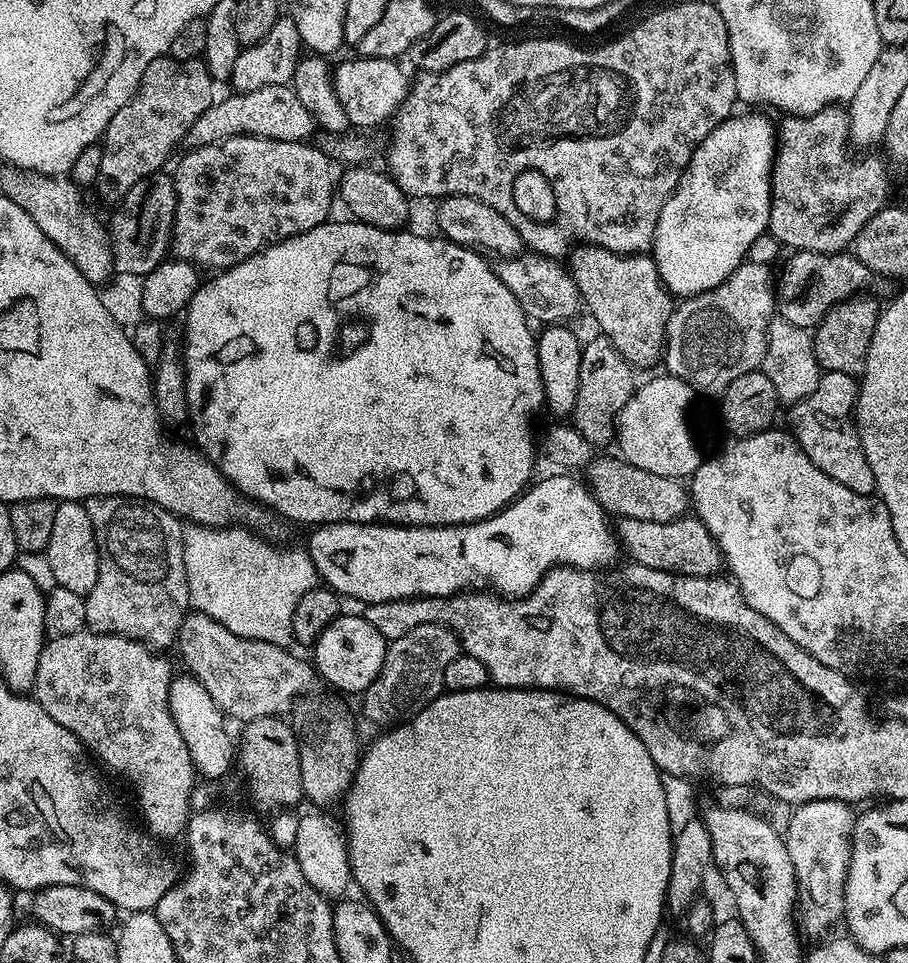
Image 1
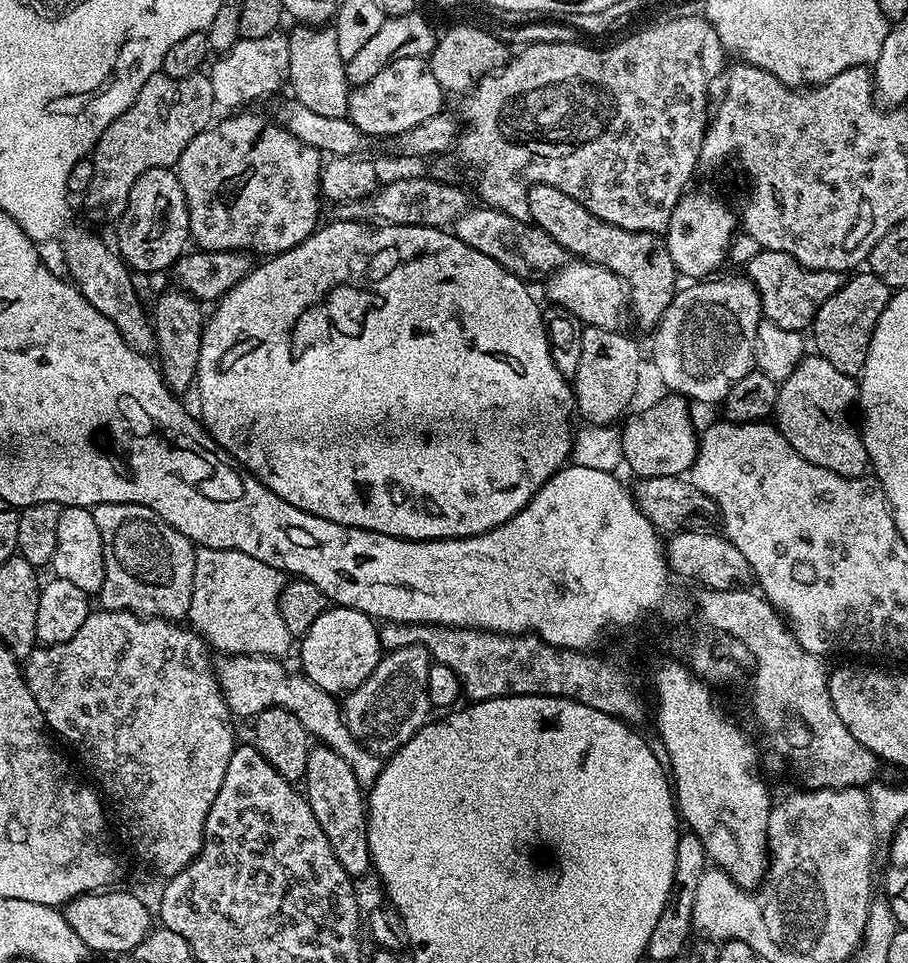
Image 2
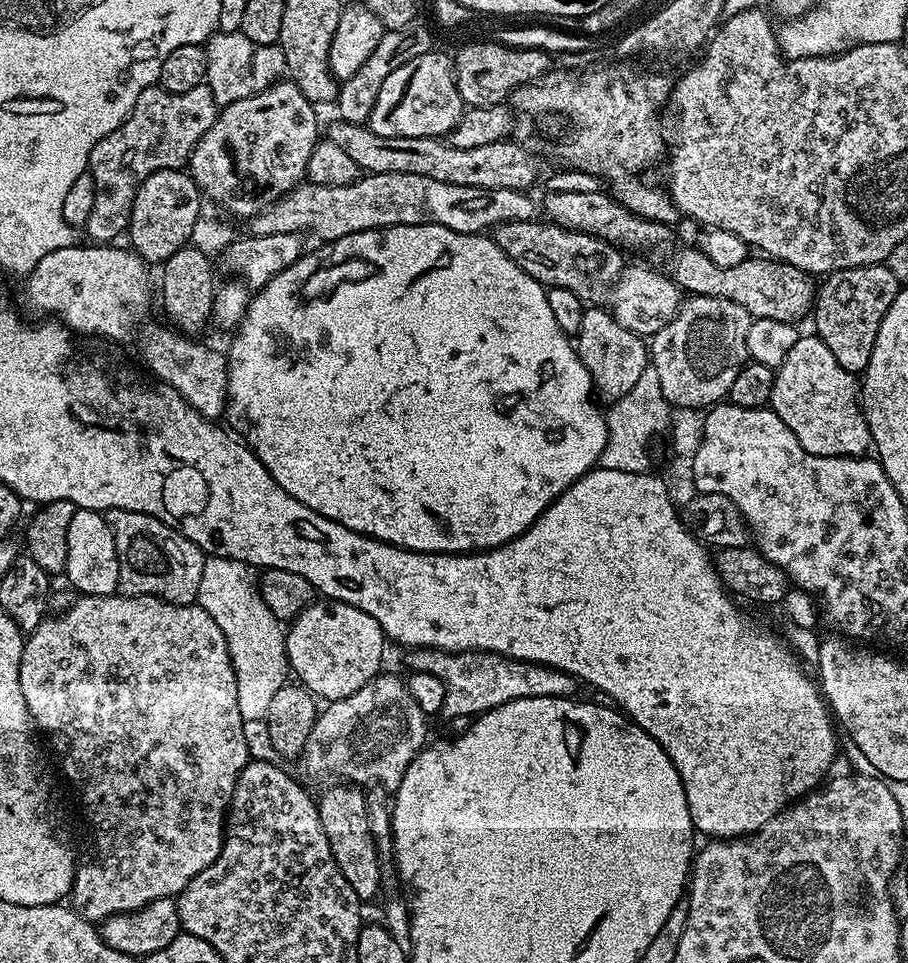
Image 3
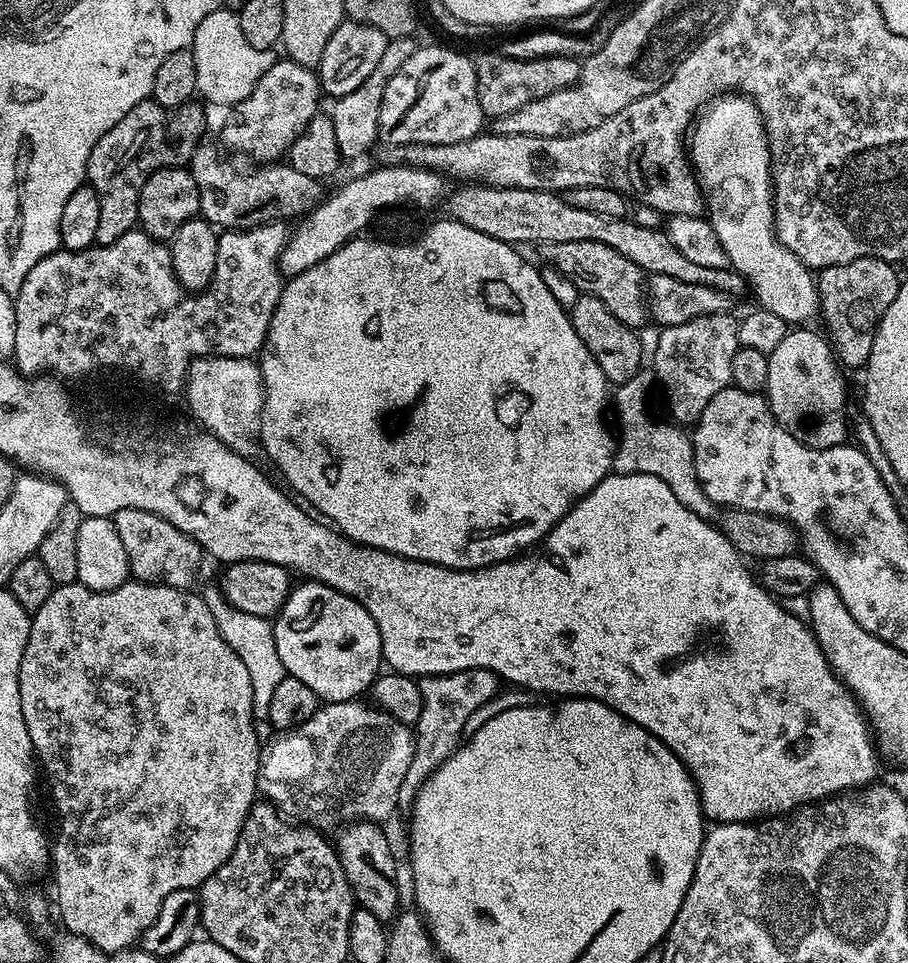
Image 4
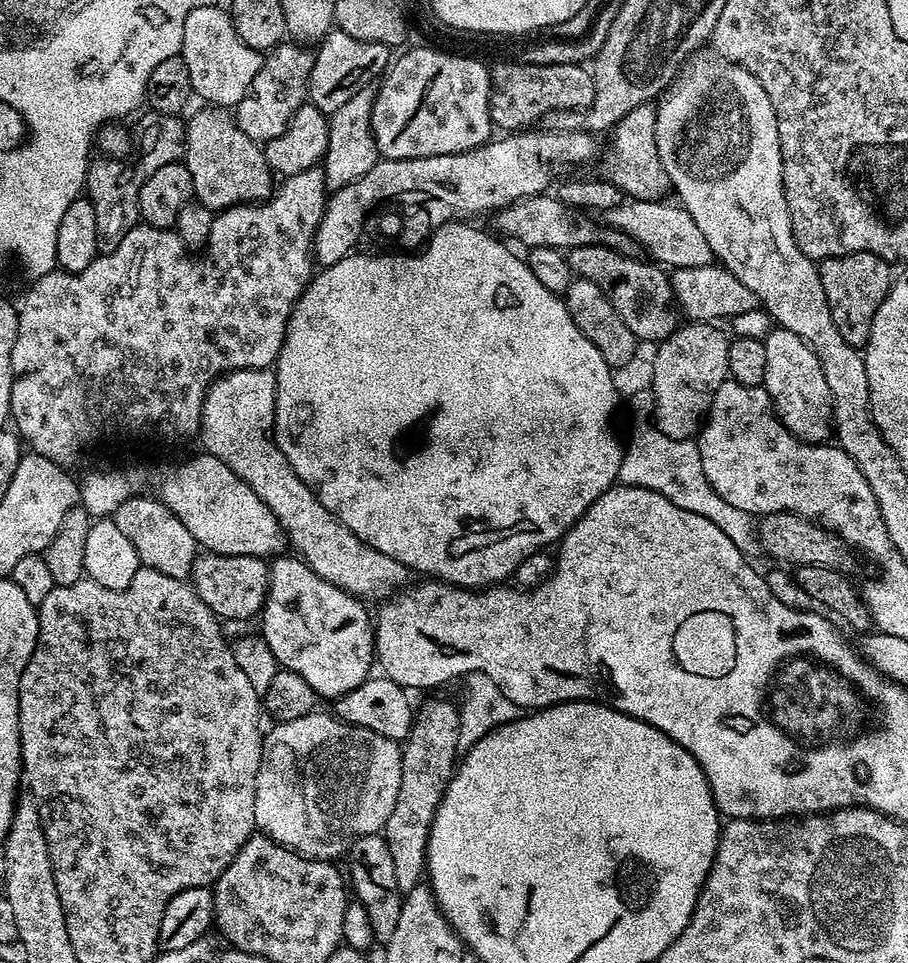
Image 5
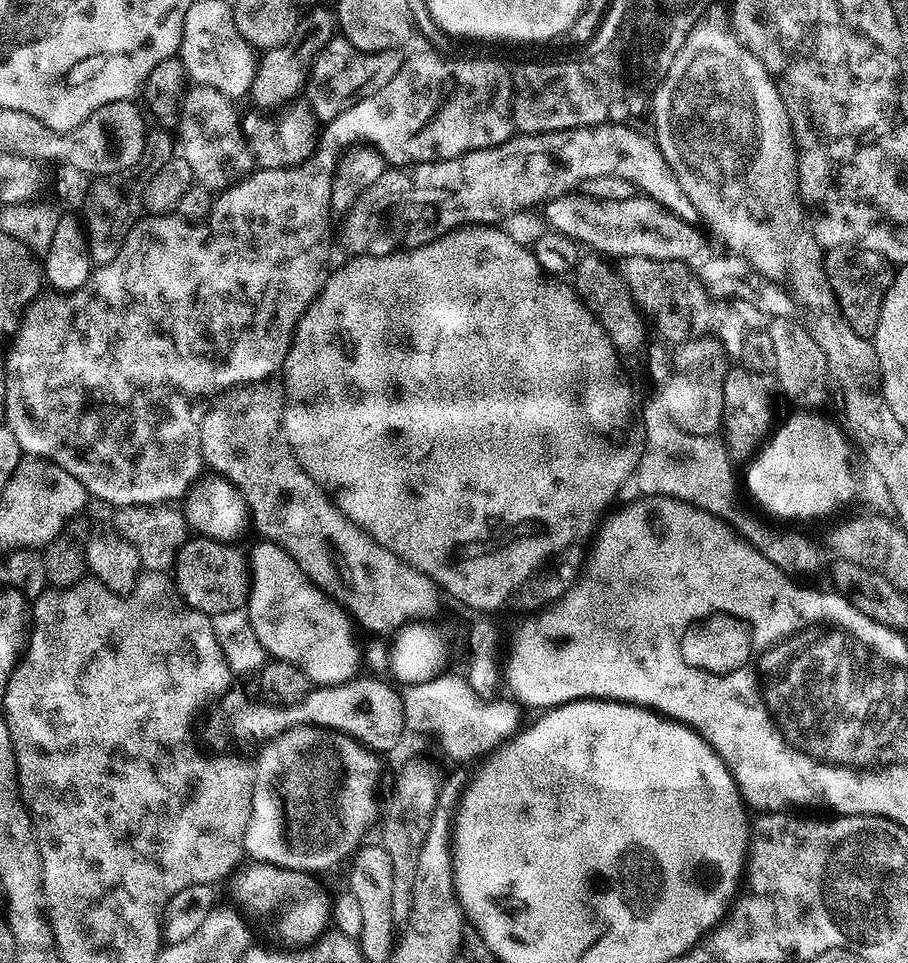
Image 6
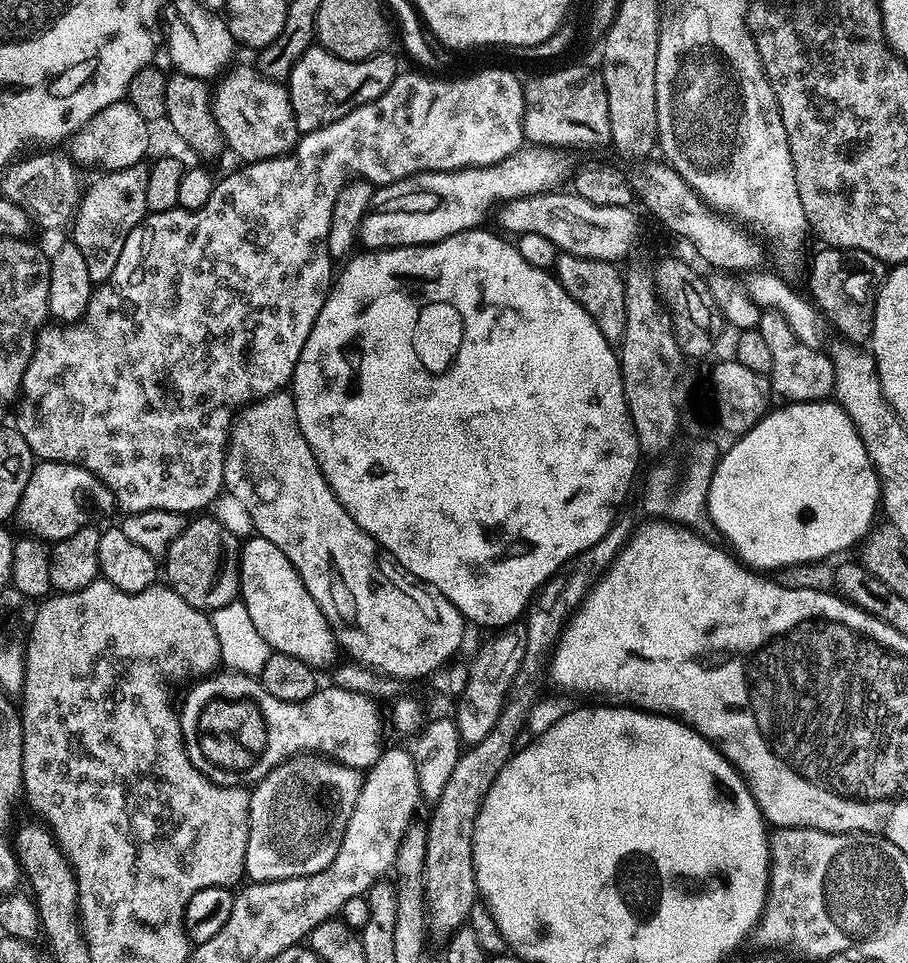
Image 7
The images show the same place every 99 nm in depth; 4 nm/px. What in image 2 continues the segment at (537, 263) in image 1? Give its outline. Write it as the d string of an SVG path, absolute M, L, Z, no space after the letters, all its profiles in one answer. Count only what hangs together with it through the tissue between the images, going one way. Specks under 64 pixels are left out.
M570 260L558 268L556 272L551 273L546 284L546 296L554 304L560 306L561 311L575 316L575 318L587 327L600 329L619 329L619 322L622 318L622 308L628 304L628 290L625 281L618 278L612 271L604 267L598 267L597 264L591 264L588 261Z

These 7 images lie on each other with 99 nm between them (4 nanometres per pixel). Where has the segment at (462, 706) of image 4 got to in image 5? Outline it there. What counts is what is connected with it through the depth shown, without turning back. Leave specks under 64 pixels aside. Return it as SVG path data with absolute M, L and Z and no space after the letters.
M432 700L424 705L412 722L412 732L403 741L402 786L398 786L398 802L386 818L382 835L390 846L394 874L402 894L421 883L428 850L428 835L440 799L448 789L458 764L460 709L448 700Z

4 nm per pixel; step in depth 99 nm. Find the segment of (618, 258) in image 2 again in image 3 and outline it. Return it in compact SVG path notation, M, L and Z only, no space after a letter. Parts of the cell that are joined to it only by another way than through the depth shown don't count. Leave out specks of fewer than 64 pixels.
M548 192L542 200L542 212L553 224L562 228L569 228L571 232L585 232L605 240L608 244L615 244L621 250L633 248L636 252L648 252L651 248L660 248L674 240L674 232L667 224L660 224L656 220L647 220L636 216L630 209L604 192Z

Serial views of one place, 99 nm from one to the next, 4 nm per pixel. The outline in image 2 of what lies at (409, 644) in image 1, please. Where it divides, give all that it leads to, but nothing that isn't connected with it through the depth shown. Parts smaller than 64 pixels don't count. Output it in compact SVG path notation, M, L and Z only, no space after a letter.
M400 646L393 656L385 655L378 666L366 678L360 688L347 693L343 701L344 719L353 736L361 742L373 740L377 757L387 758L398 751L406 741L414 738L418 730L429 719L428 712L433 711L432 699L428 697L428 669L432 667L433 657L428 657L424 648L417 646Z

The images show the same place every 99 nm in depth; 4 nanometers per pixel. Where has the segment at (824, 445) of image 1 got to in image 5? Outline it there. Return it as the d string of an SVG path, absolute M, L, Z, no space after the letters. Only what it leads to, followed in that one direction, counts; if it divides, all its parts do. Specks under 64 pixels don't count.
M776 326L763 338L766 346L766 374L763 388L772 399L772 409L788 431L809 444L823 444L833 435L832 391L826 382L822 362L806 340Z

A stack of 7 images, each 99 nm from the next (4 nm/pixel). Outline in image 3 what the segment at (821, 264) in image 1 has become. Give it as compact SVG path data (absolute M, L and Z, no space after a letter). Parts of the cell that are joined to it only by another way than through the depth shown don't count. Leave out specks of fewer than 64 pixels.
M680 246L668 260L666 275L680 289L681 293L706 298L730 298L738 302L754 318L770 318L775 322L795 325L814 308L813 277L809 273L771 258L747 258L738 266L720 267L712 262L696 246Z

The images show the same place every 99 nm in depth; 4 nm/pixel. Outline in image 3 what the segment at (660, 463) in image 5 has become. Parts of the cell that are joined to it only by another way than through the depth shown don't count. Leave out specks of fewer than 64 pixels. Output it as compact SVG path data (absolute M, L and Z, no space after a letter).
M649 366L642 370L630 394L622 394L622 398L607 405L608 441L600 455L599 467L623 472L648 472L648 443L655 436L663 437L669 431L670 414L668 399L662 394L662 382L658 382L658 370Z

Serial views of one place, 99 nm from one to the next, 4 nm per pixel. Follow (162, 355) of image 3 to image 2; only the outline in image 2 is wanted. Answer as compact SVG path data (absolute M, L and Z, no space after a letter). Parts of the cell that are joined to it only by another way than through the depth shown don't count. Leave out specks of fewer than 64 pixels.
M71 232L67 233L68 241L64 244L64 256L68 259L69 270L72 271L71 279L75 281L87 300L99 312L106 314L106 318L110 318L114 326L118 326L124 341L134 351L151 353L151 348L153 351L157 347L154 325L146 308L144 312L143 306L140 305L140 296L132 285L133 273L124 263L119 251L92 232Z

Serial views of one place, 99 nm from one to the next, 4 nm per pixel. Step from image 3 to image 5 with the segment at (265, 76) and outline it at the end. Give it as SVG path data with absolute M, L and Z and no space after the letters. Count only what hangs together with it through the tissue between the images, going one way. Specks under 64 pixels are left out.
M212 2L196 8L186 18L182 55L186 70L190 70L193 93L209 105L224 110L239 104L240 99L248 94L262 63L261 53L238 38L231 15L225 9L223 12L215 8Z

